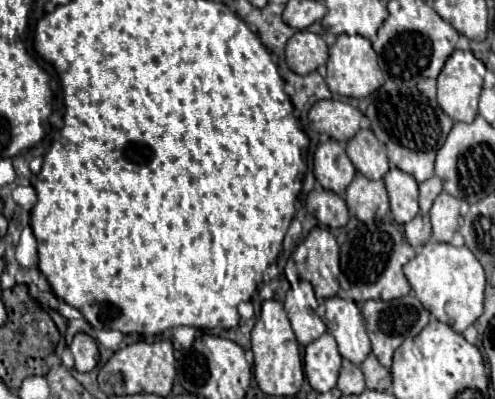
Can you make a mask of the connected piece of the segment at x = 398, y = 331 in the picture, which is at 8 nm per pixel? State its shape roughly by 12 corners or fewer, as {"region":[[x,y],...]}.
{"region":[[414,294],[362,304],[372,354],[394,350],[430,320]]}

